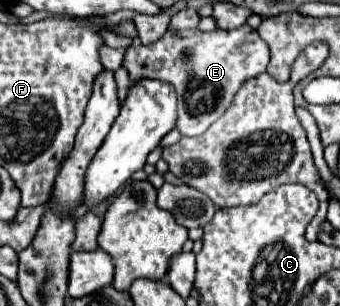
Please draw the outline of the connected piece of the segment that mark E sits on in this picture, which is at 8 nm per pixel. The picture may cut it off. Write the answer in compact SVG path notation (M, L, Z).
M248 24L234 30L202 32L198 28L170 32L152 42L130 46L122 66L128 68L130 78L156 78L168 82L178 94L178 122L176 128L184 136L200 136L208 130L220 114L230 106L240 82L266 70L270 52L266 42Z

